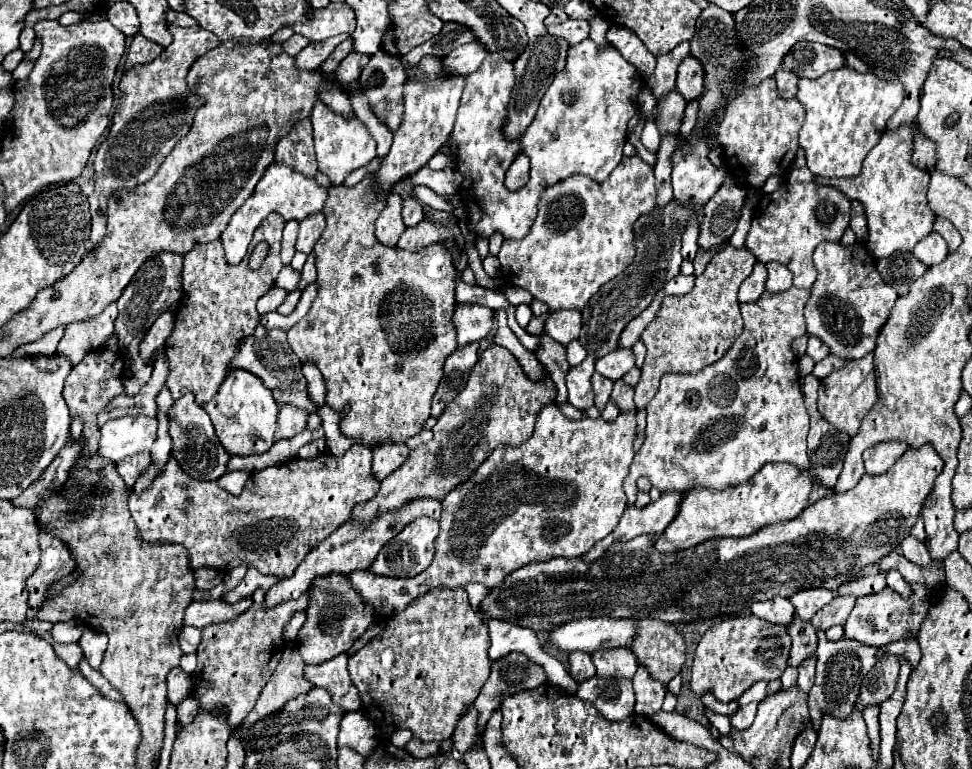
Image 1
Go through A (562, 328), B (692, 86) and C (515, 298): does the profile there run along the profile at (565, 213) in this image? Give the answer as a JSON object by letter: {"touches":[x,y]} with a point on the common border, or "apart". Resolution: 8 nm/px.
{"A":{"touches":[565,308]},"B":"apart","C":{"touches":[522,288]}}

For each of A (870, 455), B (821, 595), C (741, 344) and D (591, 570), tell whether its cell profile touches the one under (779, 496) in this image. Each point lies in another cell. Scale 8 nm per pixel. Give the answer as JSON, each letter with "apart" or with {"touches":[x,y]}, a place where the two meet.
{"A":"apart","B":"apart","C":{"touches":[750,477]},"D":{"touches":[726,536]}}

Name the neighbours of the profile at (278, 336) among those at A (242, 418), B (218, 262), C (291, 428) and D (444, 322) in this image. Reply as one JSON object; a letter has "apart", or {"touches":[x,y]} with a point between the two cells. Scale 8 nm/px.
{"A":{"touches":[261,381]},"B":{"touches":[241,341]},"C":{"touches":[296,405]},"D":{"touches":[291,348]}}

